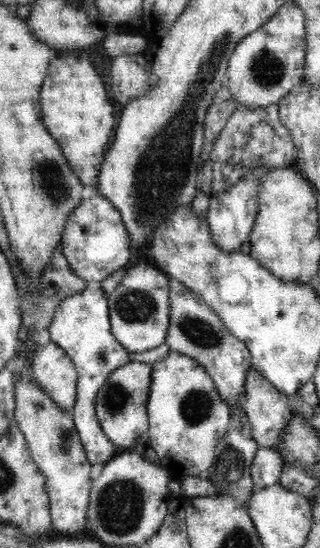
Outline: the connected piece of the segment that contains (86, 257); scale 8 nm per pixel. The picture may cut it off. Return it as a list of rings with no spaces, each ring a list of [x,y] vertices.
[[[98,193],[89,199],[82,198],[74,213],[70,213],[60,249],[78,278],[98,285],[130,262],[133,248],[122,215],[108,198]]]

